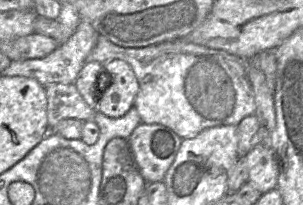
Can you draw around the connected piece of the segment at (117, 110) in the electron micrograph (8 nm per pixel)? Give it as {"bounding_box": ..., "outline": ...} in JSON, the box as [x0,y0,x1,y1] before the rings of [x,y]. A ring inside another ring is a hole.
{"bounding_box":[97,59,139,118],"outline":[[[120,59],[102,63],[102,80],[97,88],[101,100],[97,110],[107,117],[119,118],[134,105],[139,84],[131,66]]]}

